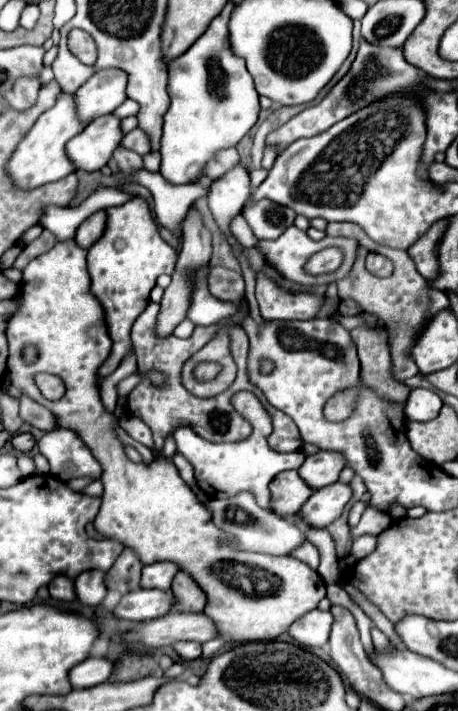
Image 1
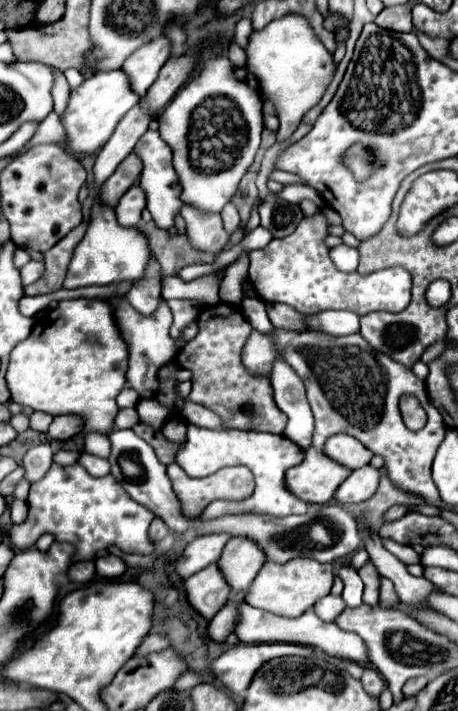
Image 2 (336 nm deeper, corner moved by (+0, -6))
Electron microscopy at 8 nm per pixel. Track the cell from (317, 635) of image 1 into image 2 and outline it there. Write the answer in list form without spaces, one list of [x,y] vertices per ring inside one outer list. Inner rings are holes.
[[[326,595],[324,599],[318,599],[314,605],[318,617],[324,621],[334,621],[344,611],[344,607],[346,603],[340,595]]]

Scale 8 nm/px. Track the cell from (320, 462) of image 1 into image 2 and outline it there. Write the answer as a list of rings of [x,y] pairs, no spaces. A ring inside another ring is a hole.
[[[332,435],[324,445],[324,453],[348,469],[360,469],[374,457],[372,451],[358,439],[352,439],[352,435]]]

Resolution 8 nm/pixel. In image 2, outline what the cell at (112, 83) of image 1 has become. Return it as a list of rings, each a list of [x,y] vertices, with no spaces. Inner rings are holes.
[[[160,37],[154,39],[152,43],[146,43],[144,47],[140,47],[138,51],[134,51],[126,61],[124,61],[124,71],[130,77],[132,89],[144,97],[148,87],[158,79],[158,73],[162,69],[162,65],[170,59],[170,39],[168,37]]]

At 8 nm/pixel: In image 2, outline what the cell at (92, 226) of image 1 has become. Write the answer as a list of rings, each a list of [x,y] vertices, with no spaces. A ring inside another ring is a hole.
[[[132,185],[116,205],[116,217],[124,227],[134,227],[142,221],[142,209],[146,207],[144,191],[138,185]]]

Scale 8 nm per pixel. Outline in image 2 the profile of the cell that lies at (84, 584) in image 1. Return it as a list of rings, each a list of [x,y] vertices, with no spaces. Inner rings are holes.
[[[106,555],[96,559],[96,573],[104,579],[116,579],[126,571],[126,563],[116,555]]]

